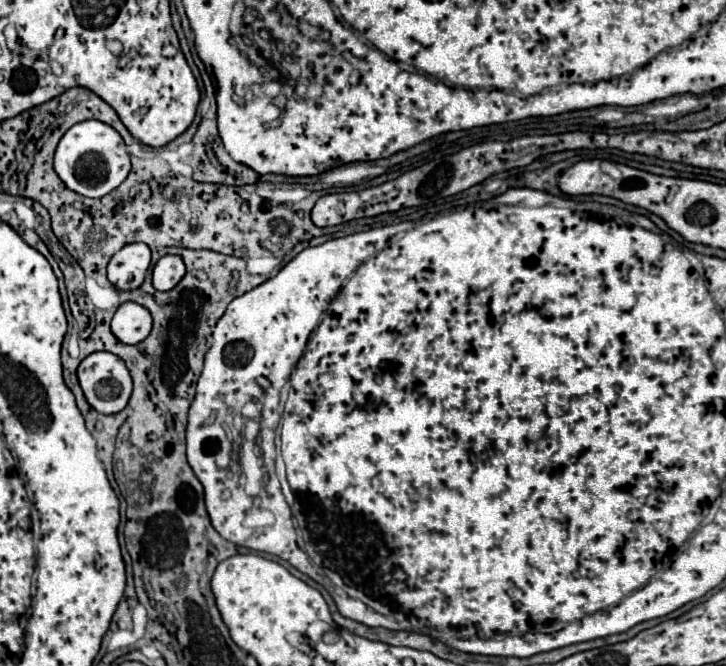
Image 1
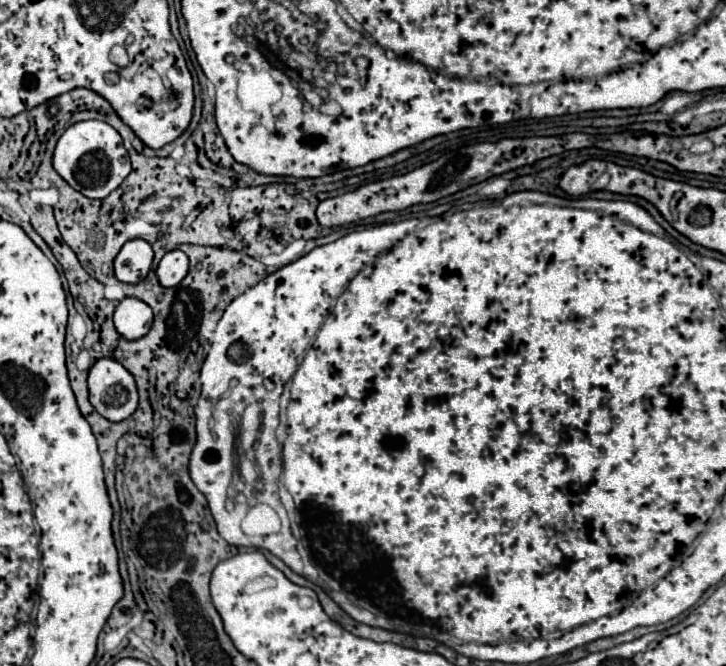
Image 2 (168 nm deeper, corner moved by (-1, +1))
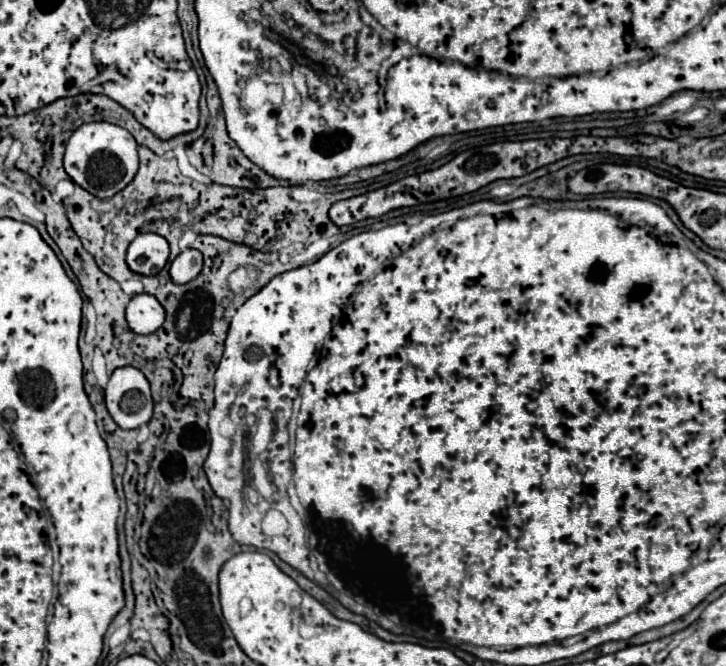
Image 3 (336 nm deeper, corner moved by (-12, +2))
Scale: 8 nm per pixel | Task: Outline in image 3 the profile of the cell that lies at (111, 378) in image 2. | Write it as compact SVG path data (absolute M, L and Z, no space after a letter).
M134 366L116 368L116 372L112 372L104 390L104 402L110 416L124 430L138 428L152 418L150 384Z

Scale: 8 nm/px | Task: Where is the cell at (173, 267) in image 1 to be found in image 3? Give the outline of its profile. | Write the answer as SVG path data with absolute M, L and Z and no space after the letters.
M184 250L176 256L170 266L170 276L174 284L186 284L196 278L202 270L202 254L198 250Z

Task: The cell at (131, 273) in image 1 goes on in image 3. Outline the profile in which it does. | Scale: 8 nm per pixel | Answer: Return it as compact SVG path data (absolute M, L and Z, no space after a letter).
M140 234L128 248L126 262L132 272L142 276L158 274L168 260L168 242L158 234Z

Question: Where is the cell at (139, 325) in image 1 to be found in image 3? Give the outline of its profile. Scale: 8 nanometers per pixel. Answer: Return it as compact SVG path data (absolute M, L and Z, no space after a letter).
M136 294L126 308L126 320L134 334L152 334L164 322L164 308L154 296Z

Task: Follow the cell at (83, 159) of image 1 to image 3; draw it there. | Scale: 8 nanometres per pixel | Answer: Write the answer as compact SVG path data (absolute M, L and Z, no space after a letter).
M88 122L82 124L68 140L64 154L66 174L84 190L98 198L112 198L124 190L138 172L138 152L134 136L108 122Z

